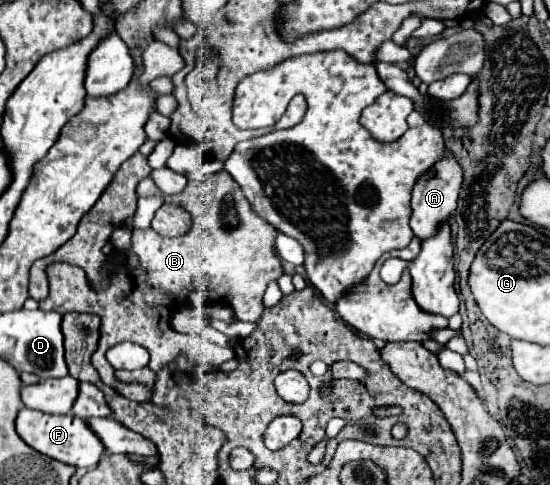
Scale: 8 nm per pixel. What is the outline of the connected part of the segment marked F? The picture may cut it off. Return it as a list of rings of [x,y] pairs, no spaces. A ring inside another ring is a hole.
[[[22,409],[16,417],[16,433],[28,447],[72,467],[94,467],[104,453],[102,443],[96,441],[86,421],[76,415],[48,415],[34,409]]]

